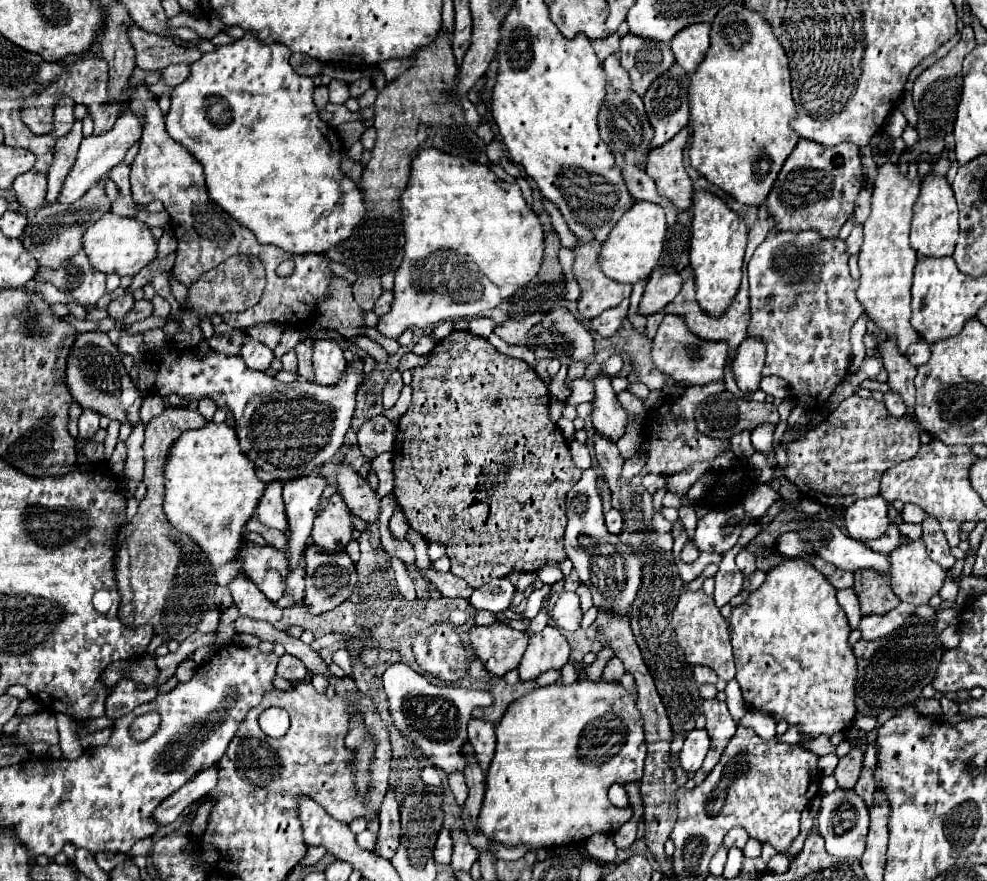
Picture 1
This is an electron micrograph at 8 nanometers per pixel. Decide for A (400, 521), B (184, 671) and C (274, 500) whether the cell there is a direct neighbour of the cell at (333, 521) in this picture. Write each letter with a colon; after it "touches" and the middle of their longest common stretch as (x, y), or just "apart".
A: apart
B: apart
C: apart

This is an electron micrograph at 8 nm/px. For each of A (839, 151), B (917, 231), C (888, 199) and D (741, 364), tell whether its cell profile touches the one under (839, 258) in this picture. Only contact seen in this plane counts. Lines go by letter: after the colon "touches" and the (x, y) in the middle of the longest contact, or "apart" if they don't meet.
A: touches (807, 229)
B: apart
C: touches (858, 298)
D: touches (766, 350)

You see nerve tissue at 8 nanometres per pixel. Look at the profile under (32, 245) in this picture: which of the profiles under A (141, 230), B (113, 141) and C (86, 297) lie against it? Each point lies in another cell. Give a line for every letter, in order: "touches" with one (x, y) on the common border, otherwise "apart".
A: touches (91, 225)
B: touches (72, 202)
C: touches (61, 263)

